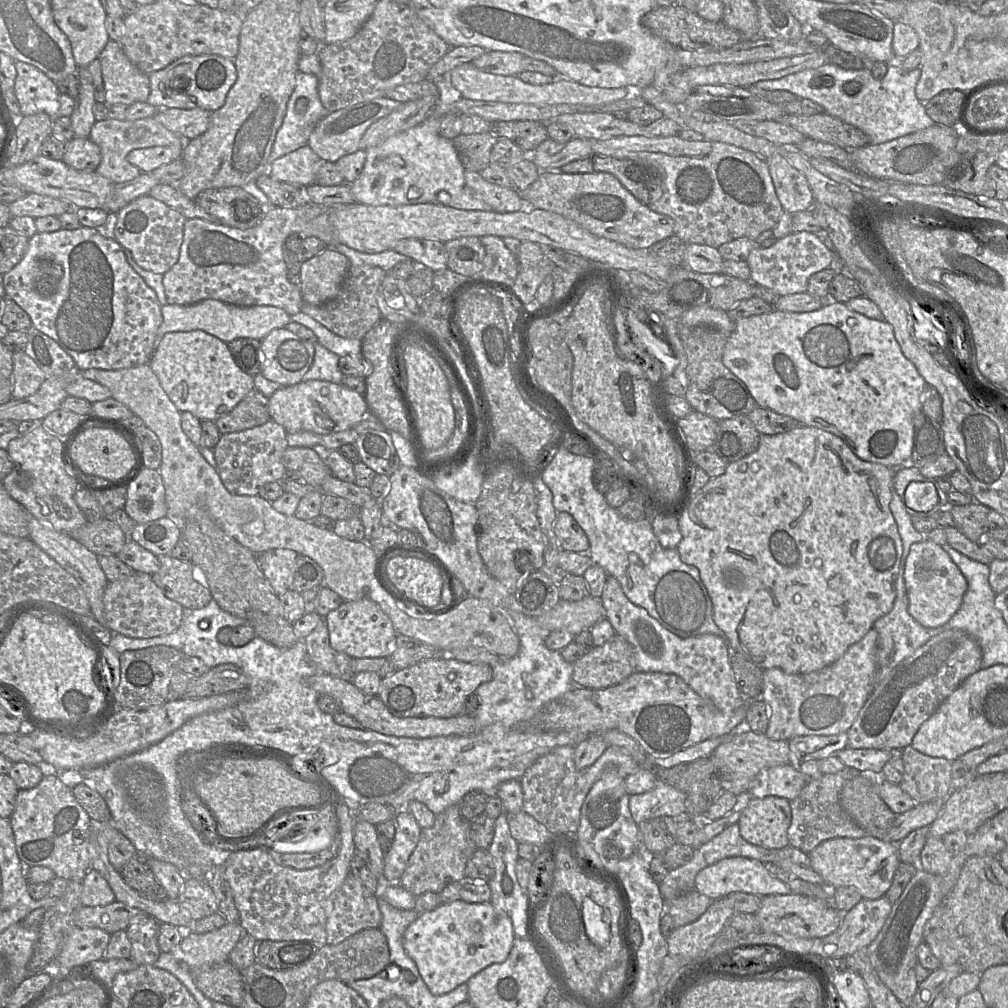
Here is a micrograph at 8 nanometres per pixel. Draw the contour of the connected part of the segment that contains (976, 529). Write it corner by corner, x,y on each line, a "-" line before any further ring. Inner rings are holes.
973,501
967,505
949,507
956,523
956,528
968,539
980,543
989,530
987,515
990,508

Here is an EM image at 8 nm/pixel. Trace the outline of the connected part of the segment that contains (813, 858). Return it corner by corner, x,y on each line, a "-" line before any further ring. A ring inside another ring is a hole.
871,835
857,839
831,838
813,849
808,856
813,870
821,876
826,887
851,887
868,900
885,895
900,863
897,844

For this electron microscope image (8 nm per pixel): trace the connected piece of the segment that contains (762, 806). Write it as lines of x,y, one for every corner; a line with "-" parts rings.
782,797
749,798
743,808
738,825
741,837
748,843
766,849
782,849
789,846
787,835
792,813
790,802

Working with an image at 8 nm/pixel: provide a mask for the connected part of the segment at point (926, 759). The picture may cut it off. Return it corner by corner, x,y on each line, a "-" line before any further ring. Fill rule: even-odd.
911,744
896,754
904,764
903,779
899,785
917,804
943,801
949,795
952,790
951,761
925,755

